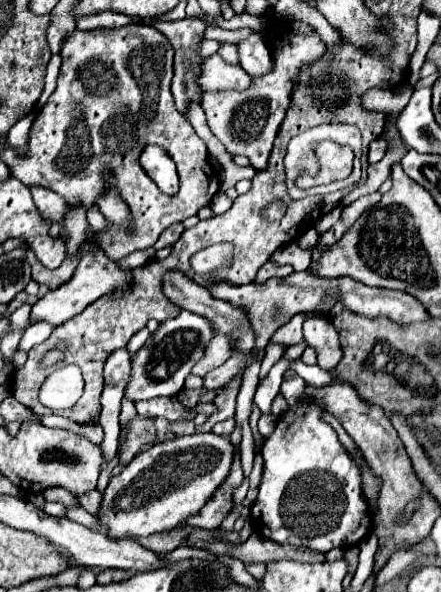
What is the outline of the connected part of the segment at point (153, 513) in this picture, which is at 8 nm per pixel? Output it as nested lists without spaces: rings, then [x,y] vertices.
[[[194,433],[194,435],[186,435],[186,437],[178,437],[172,441],[152,445],[150,449],[134,457],[120,475],[114,475],[110,479],[104,491],[98,519],[104,527],[108,527],[110,539],[122,539],[128,535],[148,537],[152,533],[170,531],[204,507],[204,503],[212,497],[216,487],[226,479],[230,465],[232,465],[232,457],[234,457],[232,443],[226,437],[220,437],[216,433]]]

